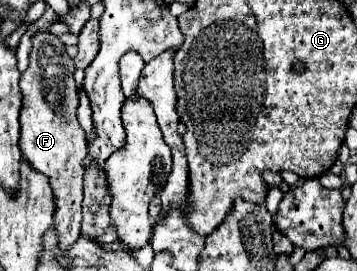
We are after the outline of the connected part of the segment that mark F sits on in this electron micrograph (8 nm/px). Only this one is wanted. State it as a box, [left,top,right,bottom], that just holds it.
[20,28,88,248]

